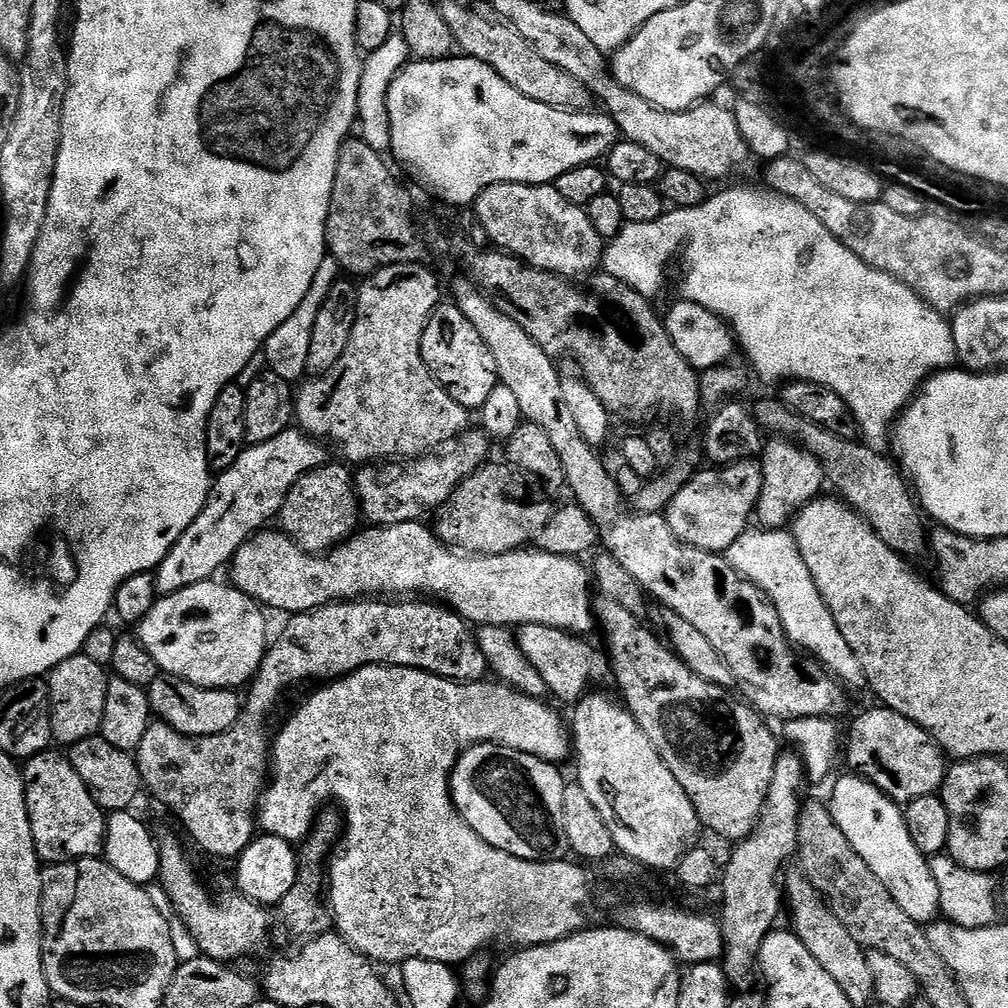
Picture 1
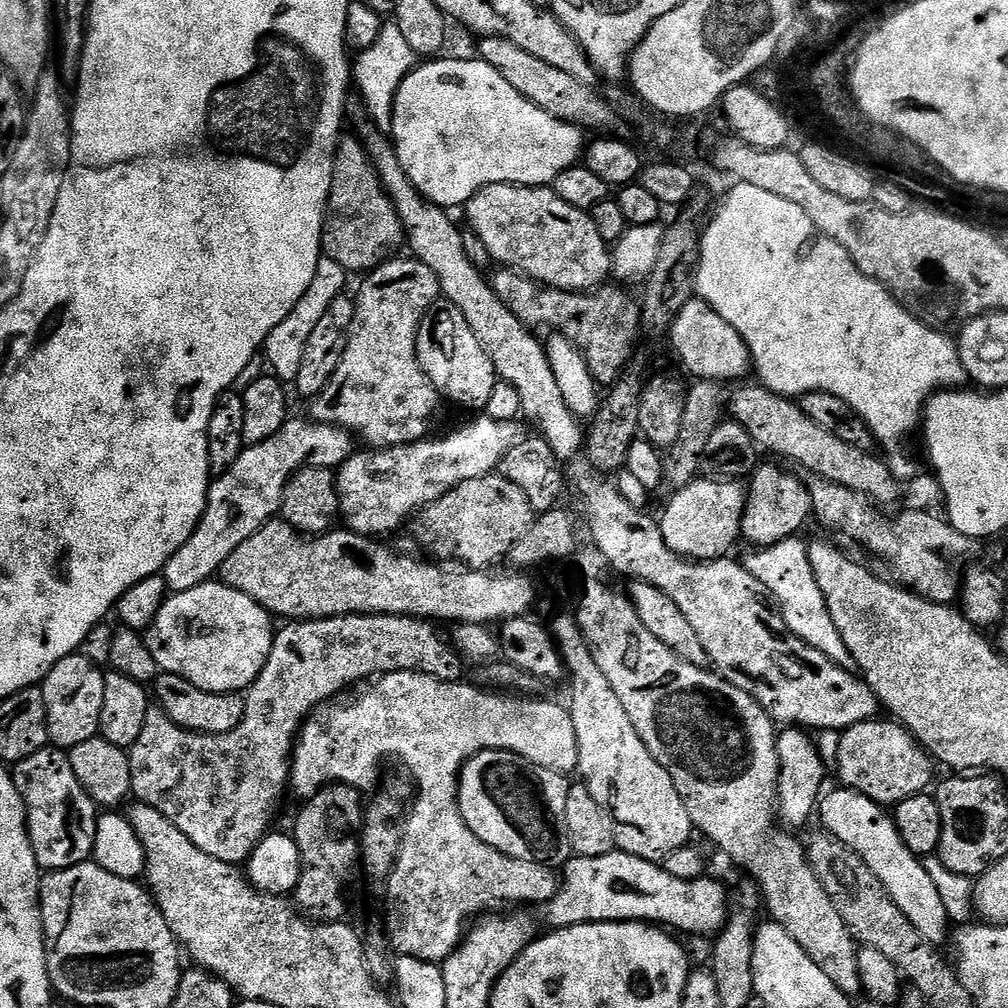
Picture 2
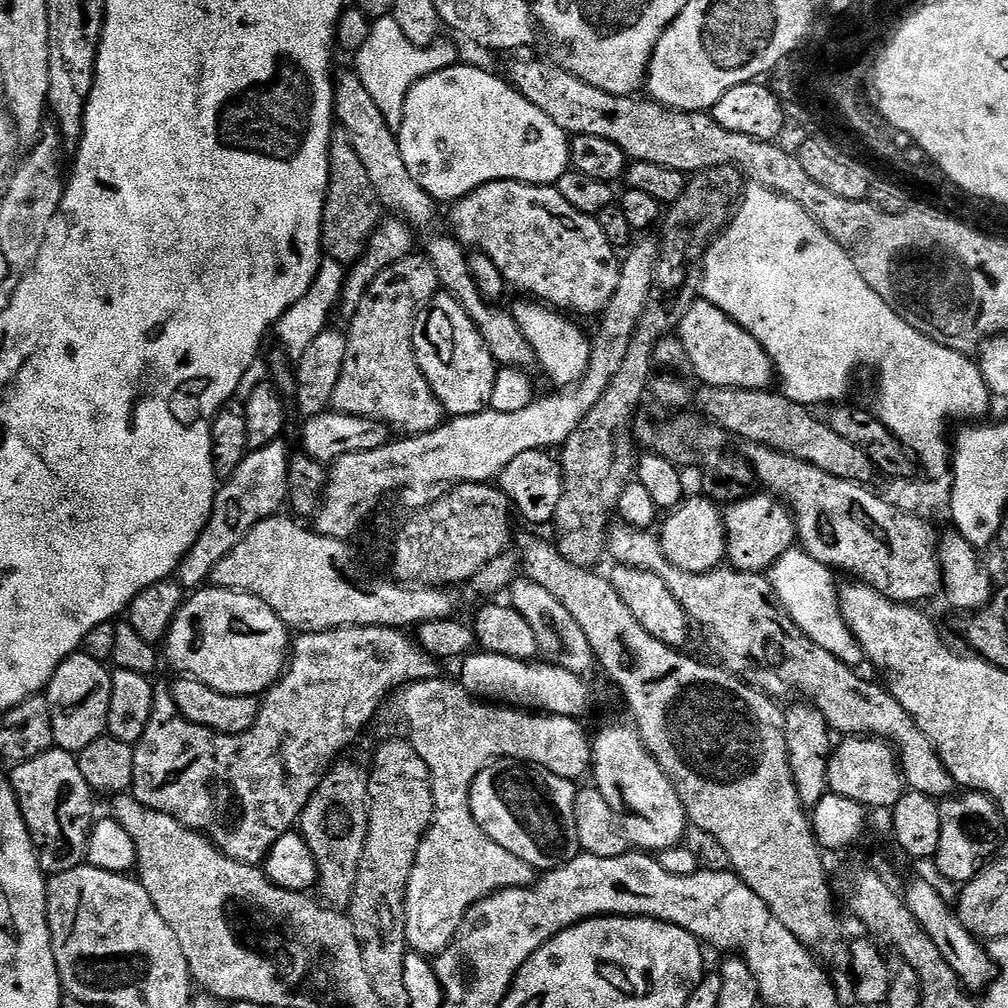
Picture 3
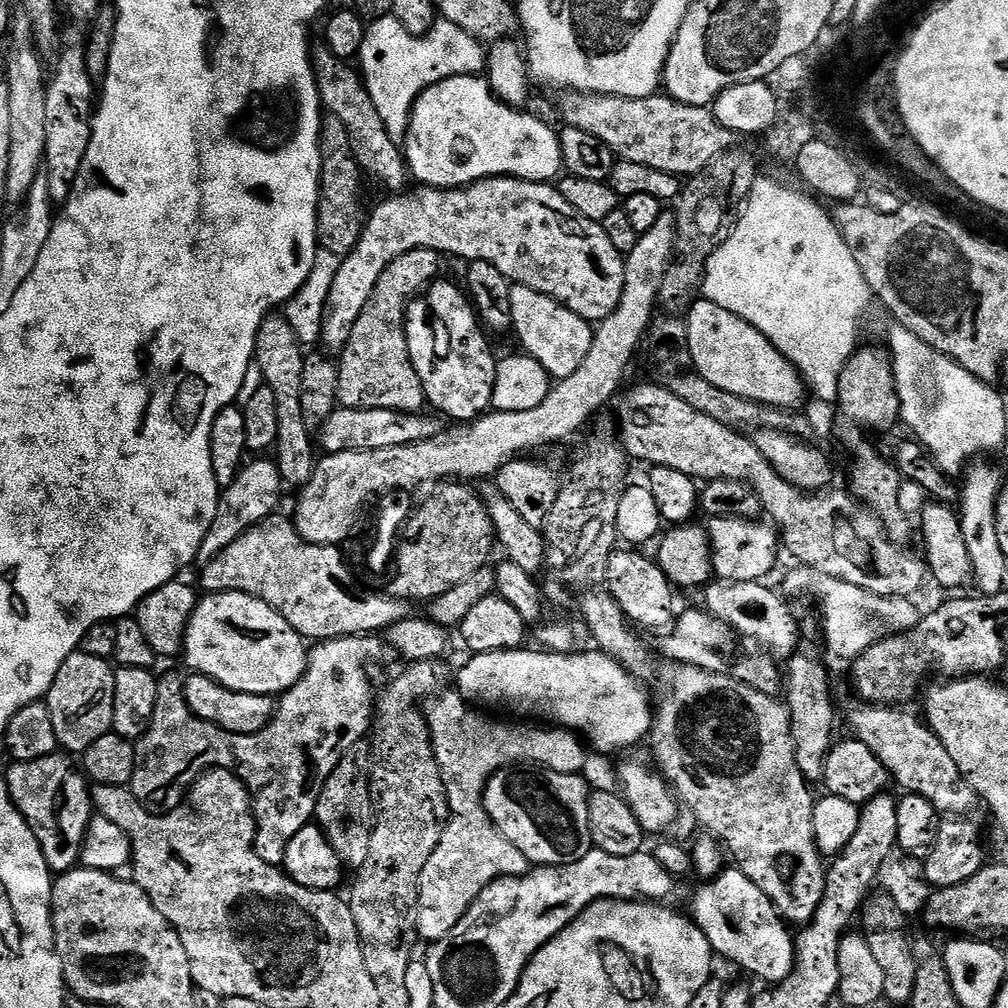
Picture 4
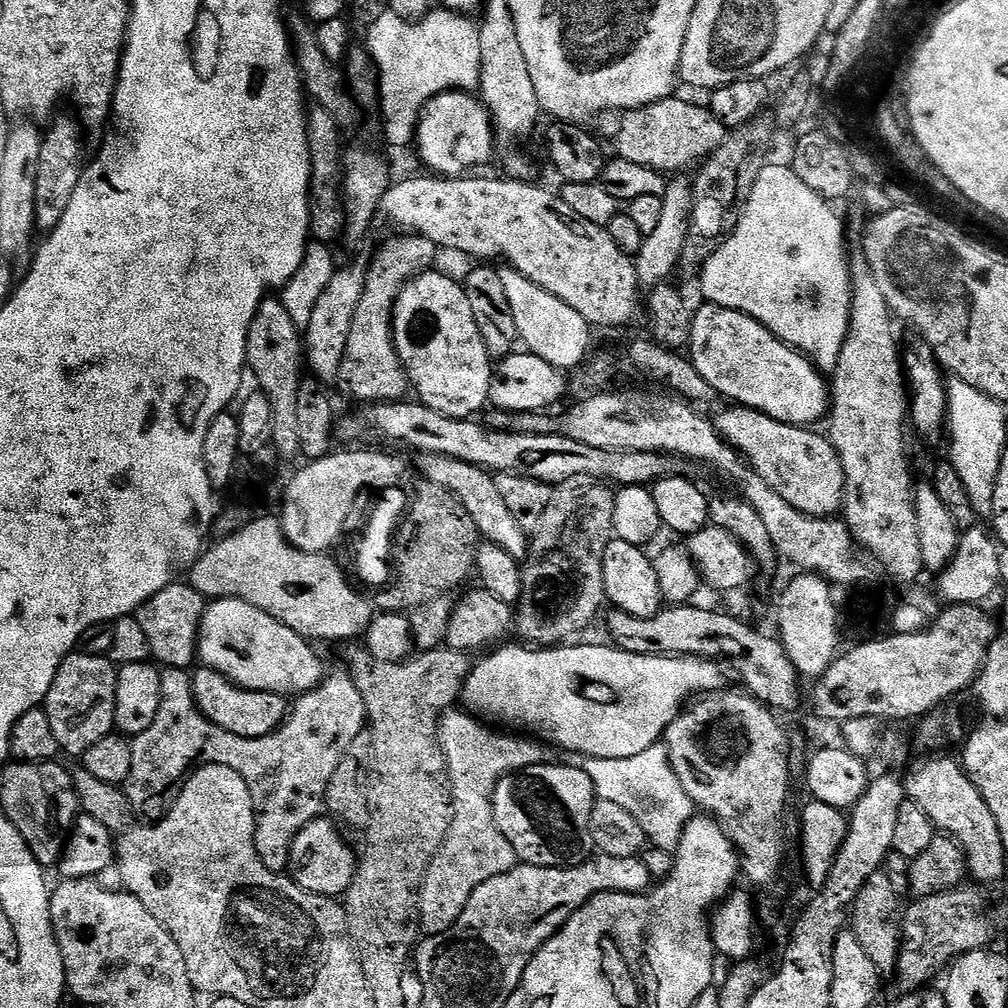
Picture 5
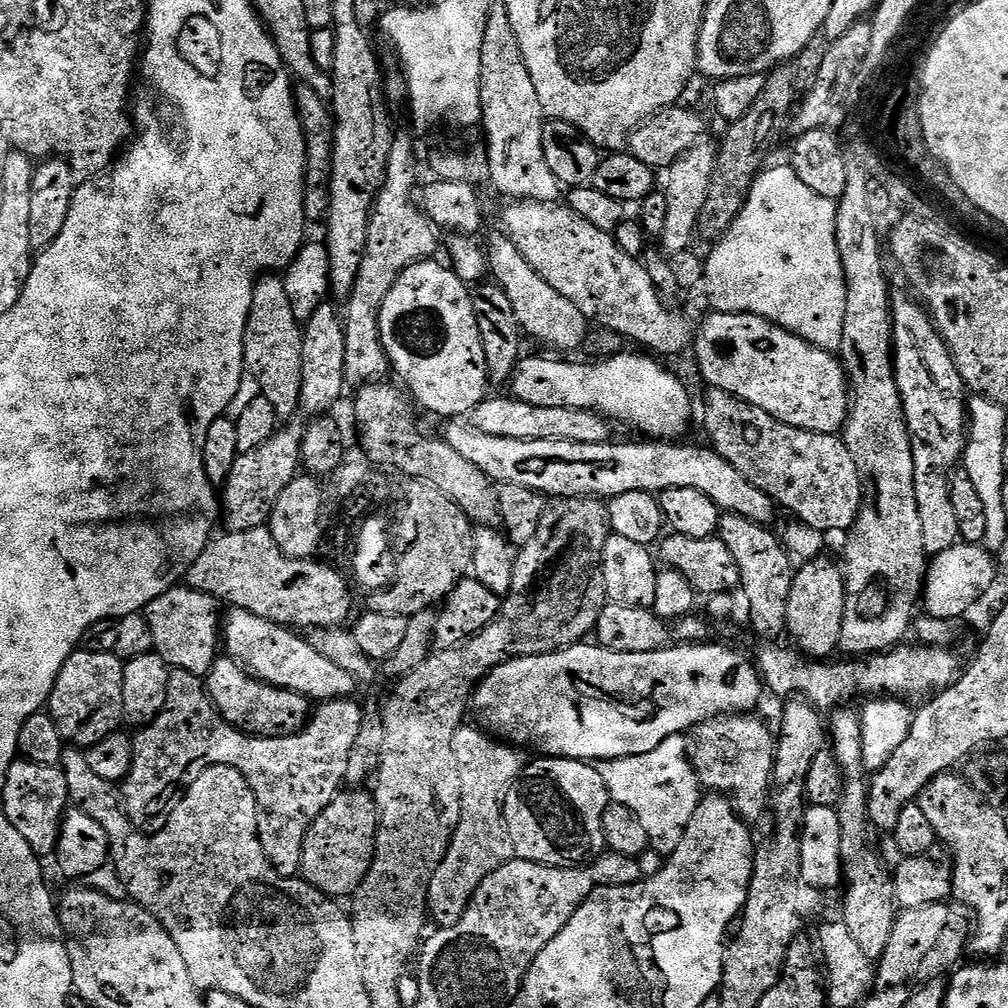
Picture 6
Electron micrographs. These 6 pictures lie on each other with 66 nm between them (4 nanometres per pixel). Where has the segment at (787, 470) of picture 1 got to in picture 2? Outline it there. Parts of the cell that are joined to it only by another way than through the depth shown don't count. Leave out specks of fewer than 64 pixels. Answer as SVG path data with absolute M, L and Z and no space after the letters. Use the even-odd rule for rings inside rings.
M761 463L759 467L751 473L752 488L748 492L748 501L744 507L744 520L740 523L740 530L743 539L749 540L750 543L756 544L757 549L764 549L774 546L783 540L795 537L800 531L799 528L807 522L808 516L813 515L812 510L812 493L807 483L803 484L798 477L792 472L787 472L784 468L779 468L776 464Z

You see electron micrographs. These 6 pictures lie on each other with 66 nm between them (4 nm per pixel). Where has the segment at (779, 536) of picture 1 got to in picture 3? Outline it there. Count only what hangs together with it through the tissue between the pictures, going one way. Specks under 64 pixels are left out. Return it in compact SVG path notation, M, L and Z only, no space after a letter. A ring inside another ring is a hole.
M793 546L772 564L766 575L776 591L777 603L816 645L829 650L852 667L857 667L858 662L863 661L860 645L856 643L841 614L838 584L834 582L836 576L831 569L811 558L803 549Z

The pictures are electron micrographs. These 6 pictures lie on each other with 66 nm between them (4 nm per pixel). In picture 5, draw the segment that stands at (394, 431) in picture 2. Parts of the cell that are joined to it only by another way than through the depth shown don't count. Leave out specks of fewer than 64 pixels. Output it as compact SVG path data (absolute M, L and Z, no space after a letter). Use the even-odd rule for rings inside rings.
M396 234L376 252L372 264L367 265L362 302L354 310L354 322L350 326L350 342L346 342L346 358L342 358L339 383L356 400L364 402L400 402L410 392L408 371L400 361L396 343L392 337L392 315L396 299L416 276L429 271L438 255L434 242L415 234Z

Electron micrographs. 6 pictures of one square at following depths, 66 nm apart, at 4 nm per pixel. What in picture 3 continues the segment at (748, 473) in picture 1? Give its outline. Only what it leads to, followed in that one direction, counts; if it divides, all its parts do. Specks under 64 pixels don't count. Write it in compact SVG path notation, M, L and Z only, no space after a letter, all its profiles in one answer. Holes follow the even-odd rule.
M703 494L689 495L679 508L669 511L664 525L659 525L658 535L662 554L678 570L686 574L706 574L725 563L728 555L728 539L724 529L724 513L721 505Z

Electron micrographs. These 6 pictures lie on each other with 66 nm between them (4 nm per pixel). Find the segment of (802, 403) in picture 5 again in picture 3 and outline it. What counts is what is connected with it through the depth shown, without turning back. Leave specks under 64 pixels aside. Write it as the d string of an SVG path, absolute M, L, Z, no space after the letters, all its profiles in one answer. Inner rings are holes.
M697 298L692 301L690 310L686 310L686 318L682 318L678 335L686 346L686 354L690 354L690 362L701 385L756 391L773 387L772 359L768 357L758 338L751 336L744 327L718 310L718 306L714 306L709 300Z

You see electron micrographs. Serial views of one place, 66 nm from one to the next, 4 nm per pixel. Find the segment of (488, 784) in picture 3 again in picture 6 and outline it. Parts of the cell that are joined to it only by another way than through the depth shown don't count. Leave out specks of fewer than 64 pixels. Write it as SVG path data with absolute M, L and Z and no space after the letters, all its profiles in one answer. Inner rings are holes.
M536 758L504 795L504 827L510 830L516 856L551 868L578 868L605 855L602 814L610 797L595 763Z

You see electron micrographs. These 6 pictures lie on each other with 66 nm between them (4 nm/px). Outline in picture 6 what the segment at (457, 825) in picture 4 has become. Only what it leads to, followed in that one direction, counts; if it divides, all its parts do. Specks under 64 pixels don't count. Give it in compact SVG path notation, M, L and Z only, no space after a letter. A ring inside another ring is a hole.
M461 726L452 739L454 754L458 758L458 770L462 778L462 814L456 827L456 833L452 835L450 846L428 887L428 910L431 919L433 921L436 919L435 923L441 928L448 928L449 925L458 922L458 918L462 916L466 906L474 898L478 886L482 886L484 879L494 874L498 866L506 866L506 862L510 862L516 856L514 842L510 838L510 830L504 827L504 795L524 771L526 760L520 757L523 755L515 747L493 738L487 731L479 727L476 727L477 729L468 727Z

